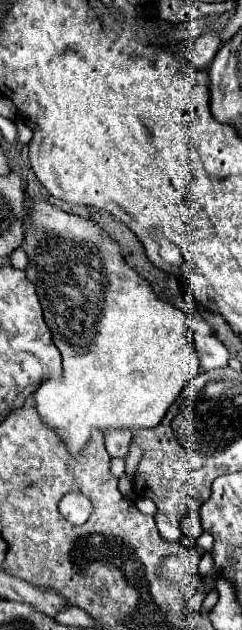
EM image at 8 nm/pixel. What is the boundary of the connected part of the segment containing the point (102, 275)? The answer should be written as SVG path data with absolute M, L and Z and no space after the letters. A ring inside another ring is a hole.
M38 201L28 209L24 219L24 243L30 259L26 277L36 285L46 325L52 331L52 341L60 349L64 365L62 379L46 381L34 393L42 423L62 437L72 457L88 445L94 429L104 433L110 429L138 431L156 427L186 381L200 367L192 347L188 317L180 309L160 301L150 285L124 263L118 245L90 219L68 215L46 201Z

